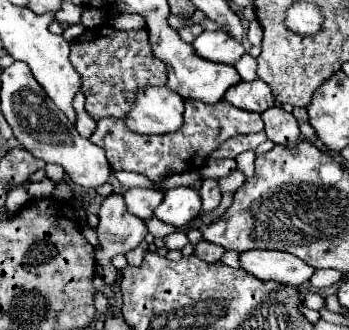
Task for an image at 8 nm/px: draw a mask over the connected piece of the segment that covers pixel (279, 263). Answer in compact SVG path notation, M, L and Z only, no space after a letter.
M266 249L240 253L240 267L262 281L272 279L286 285L302 285L314 273L312 267L308 267L304 261L296 259L290 253L266 251Z

